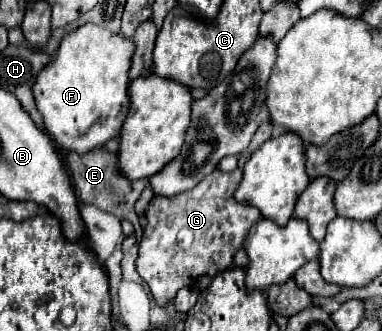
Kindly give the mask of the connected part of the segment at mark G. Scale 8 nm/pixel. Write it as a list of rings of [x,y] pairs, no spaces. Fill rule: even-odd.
[[[213,170],[197,188],[173,198],[153,196],[149,202],[145,212],[147,226],[143,230],[135,266],[159,306],[165,308],[183,286],[191,286],[199,276],[215,276],[223,268],[229,268],[233,254],[243,246],[249,228],[261,220],[259,208],[239,204],[233,196],[241,178],[241,170],[227,174]]]

